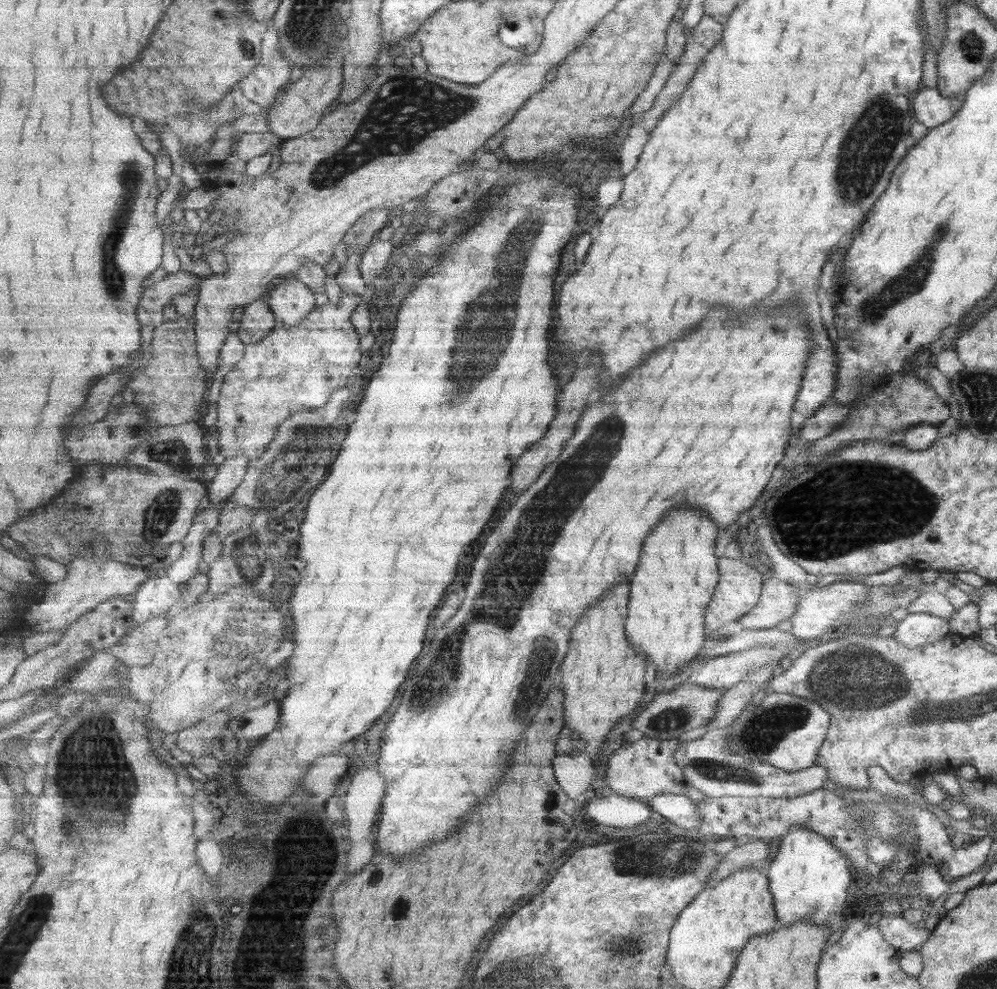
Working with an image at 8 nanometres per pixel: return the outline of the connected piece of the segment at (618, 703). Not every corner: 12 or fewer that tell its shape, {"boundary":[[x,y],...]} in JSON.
{"boundary":[[630,582],[573,631],[565,726],[602,764],[641,709],[648,654],[627,635]]}

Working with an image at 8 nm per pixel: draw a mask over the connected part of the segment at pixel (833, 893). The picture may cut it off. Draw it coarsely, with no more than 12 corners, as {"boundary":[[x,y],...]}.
{"boundary":[[792,826],[768,869],[781,926],[846,906],[848,859]]}

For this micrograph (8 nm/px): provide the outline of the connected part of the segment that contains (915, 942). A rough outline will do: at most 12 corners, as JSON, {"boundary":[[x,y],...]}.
{"boundary":[[903,915],[879,921],[887,943],[901,953],[917,950],[931,935]]}

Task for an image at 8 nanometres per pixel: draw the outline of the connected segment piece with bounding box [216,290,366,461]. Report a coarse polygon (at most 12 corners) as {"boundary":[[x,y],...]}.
{"boundary":[[366,301],[279,319],[225,378],[225,458],[265,454],[281,424],[316,410],[366,361]]}

